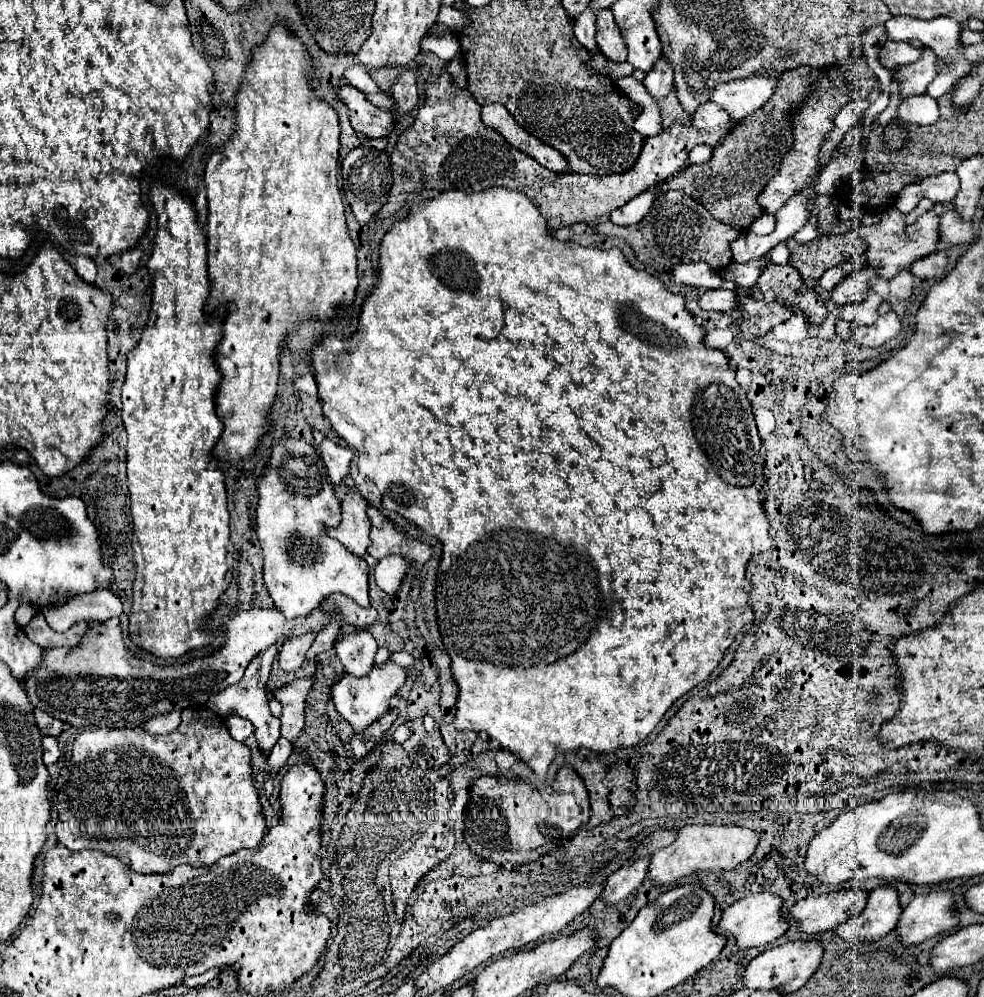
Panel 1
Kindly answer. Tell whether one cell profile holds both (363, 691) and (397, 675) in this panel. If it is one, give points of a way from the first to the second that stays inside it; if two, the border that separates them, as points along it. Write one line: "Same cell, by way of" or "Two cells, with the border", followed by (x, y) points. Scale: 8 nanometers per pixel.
Same cell, by way of (367, 694)

